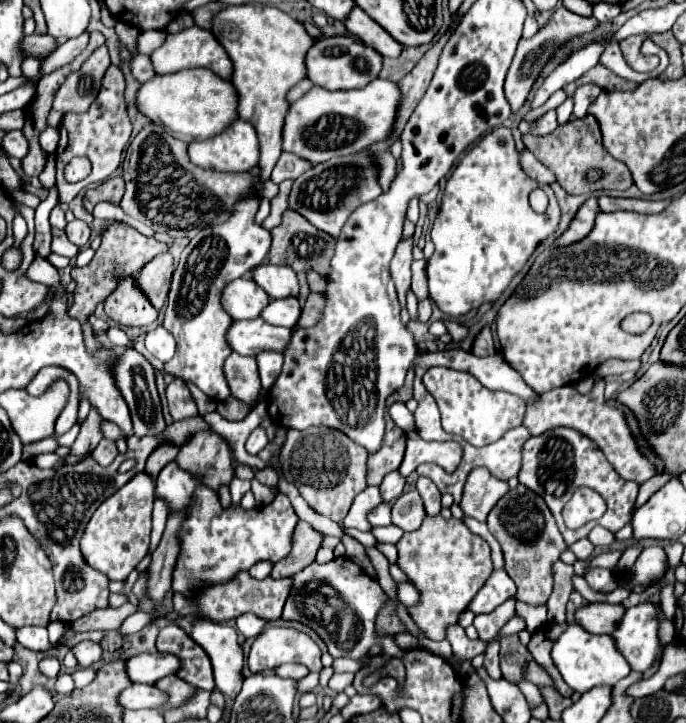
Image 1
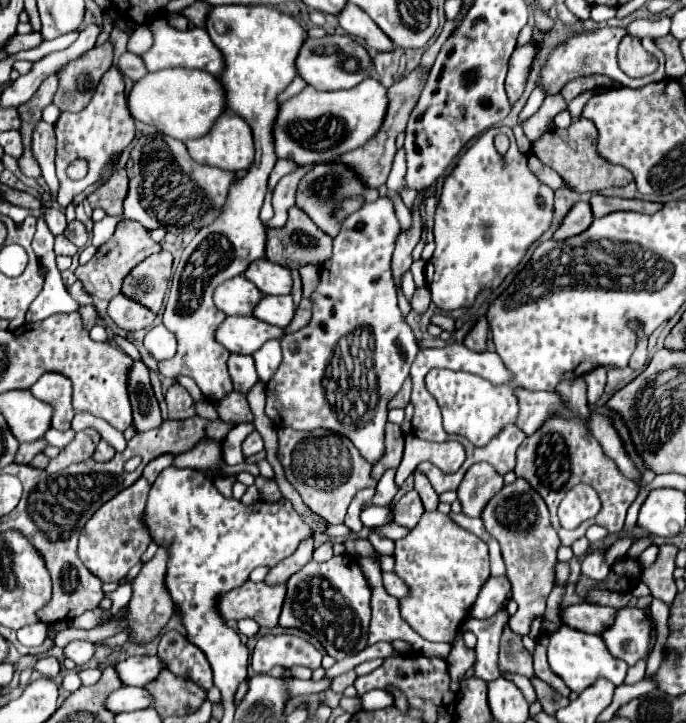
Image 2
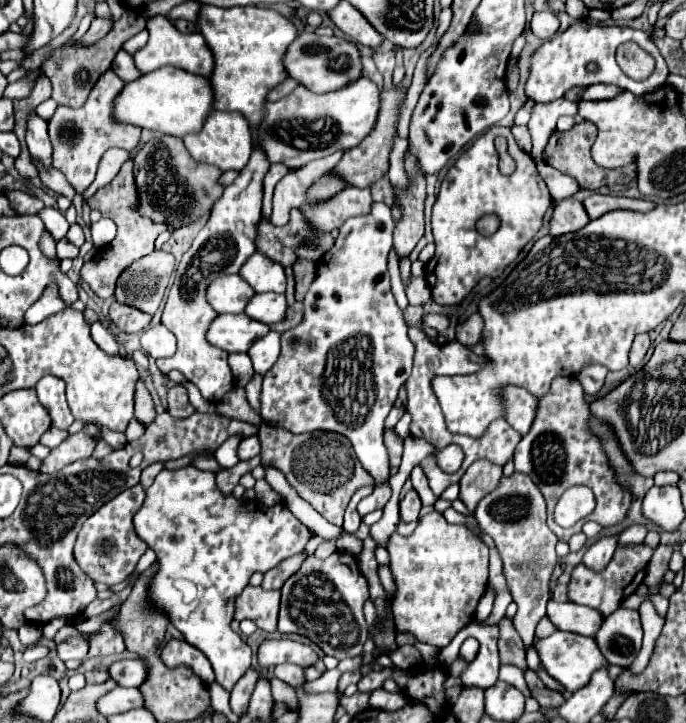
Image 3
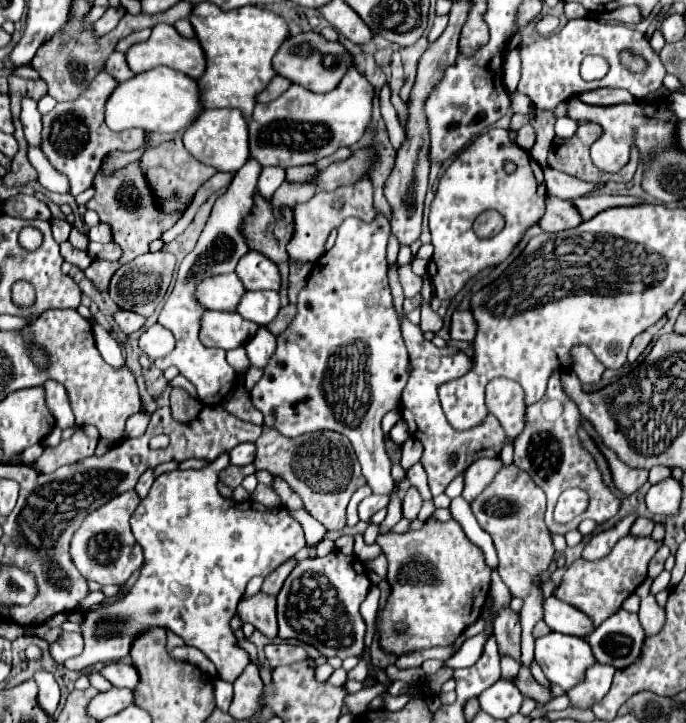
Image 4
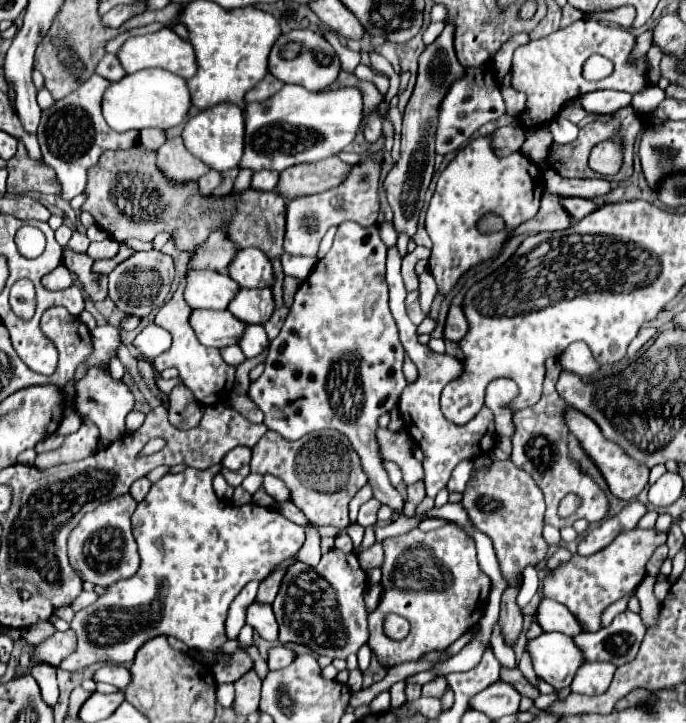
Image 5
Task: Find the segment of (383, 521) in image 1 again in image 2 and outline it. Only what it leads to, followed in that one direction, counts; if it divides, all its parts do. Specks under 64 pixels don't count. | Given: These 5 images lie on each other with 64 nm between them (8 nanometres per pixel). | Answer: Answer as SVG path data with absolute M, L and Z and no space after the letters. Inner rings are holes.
M372 506L372 508L366 508L362 514L360 514L360 520L366 528L374 528L374 526L380 526L384 524L388 518L388 508L386 506Z

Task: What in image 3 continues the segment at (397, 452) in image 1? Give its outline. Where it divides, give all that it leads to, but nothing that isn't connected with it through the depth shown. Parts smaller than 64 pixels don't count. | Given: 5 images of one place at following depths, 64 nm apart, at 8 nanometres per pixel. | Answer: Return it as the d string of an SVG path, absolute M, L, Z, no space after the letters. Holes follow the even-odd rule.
M386 430L386 432L384 432L384 444L386 444L386 448L388 448L390 466L400 466L400 458L402 458L402 440L394 434L394 430Z

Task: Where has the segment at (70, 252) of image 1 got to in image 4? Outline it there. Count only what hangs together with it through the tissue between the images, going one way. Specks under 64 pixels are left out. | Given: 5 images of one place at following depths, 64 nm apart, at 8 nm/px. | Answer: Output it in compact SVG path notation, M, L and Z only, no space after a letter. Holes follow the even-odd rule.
M70 242L60 244L60 252L62 252L62 256L64 256L66 262L70 262L72 266L76 266L76 268L80 268L80 270L86 270L86 268L92 264L92 258L90 258L86 252L82 252L82 250L72 248Z

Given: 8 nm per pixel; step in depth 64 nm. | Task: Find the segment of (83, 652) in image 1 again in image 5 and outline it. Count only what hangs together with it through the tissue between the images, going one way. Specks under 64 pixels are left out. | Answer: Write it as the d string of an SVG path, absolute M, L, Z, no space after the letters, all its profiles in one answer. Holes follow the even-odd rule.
M72 630L66 632L54 632L50 638L46 638L44 642L40 642L38 646L34 646L32 650L32 658L30 664L26 668L22 668L18 664L16 668L16 676L28 672L34 664L38 662L50 662L50 664L60 664L62 658L66 658L68 654L72 654L76 650L76 634Z

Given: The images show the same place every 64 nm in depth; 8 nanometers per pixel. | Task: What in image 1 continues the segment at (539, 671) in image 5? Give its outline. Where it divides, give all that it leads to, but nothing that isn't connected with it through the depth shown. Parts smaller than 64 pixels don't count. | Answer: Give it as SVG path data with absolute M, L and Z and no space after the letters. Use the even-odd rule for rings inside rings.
M568 624L568 628L556 638L556 644L552 646L552 662L556 664L564 682L580 694L588 692L596 684L614 686L618 680L630 674L630 664L616 650L610 636L594 636L590 632L584 632L584 628L578 624Z

